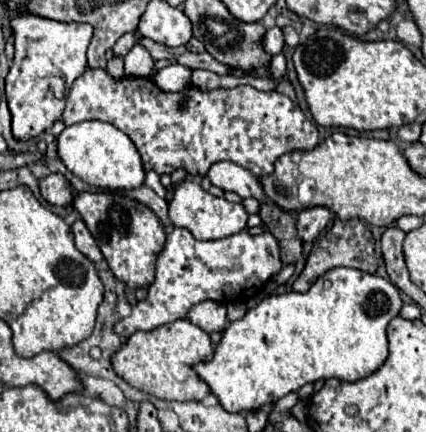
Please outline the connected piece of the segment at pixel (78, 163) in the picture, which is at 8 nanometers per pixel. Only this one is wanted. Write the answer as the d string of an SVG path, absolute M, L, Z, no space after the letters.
M84 120L66 126L58 136L58 156L74 176L98 188L128 190L140 186L146 176L142 170L140 154L136 152L132 140L116 126L100 120Z

